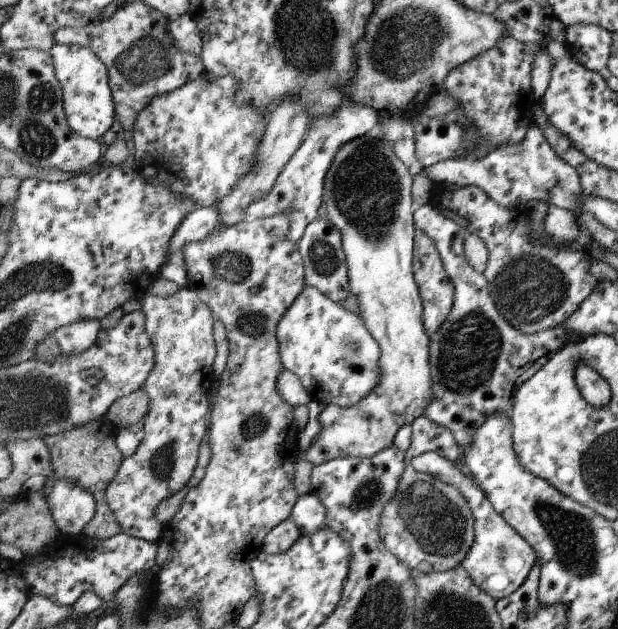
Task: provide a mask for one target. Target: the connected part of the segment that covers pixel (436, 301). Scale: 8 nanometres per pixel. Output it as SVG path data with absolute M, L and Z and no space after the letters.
M416 230L414 272L416 284L419 285L420 296L423 296L424 328L427 328L428 334L432 335L447 322L448 315L451 314L455 304L455 284L443 266L443 259L439 255L435 241L420 230Z

